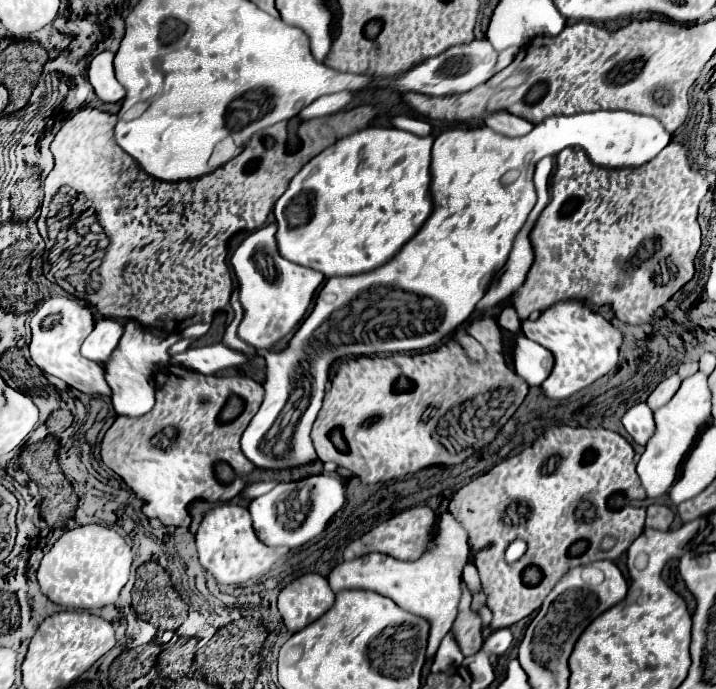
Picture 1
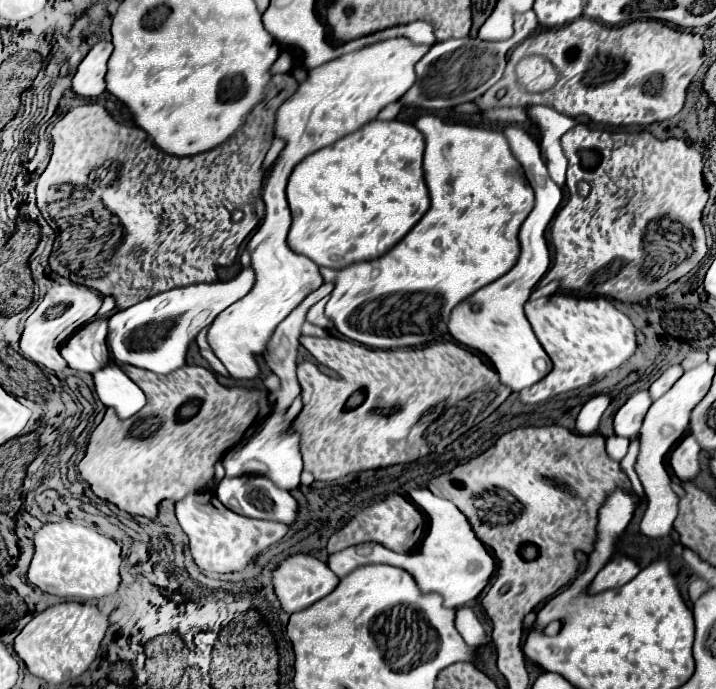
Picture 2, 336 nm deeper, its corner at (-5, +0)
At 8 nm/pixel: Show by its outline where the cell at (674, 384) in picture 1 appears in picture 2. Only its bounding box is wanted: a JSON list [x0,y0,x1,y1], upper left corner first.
[650,365,684,399]

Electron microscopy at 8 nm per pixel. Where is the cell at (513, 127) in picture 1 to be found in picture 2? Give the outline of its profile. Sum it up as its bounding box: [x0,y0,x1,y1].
[448,125,562,391]

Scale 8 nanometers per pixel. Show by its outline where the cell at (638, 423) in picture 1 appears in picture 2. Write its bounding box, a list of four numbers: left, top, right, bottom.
[614,391,652,439]

